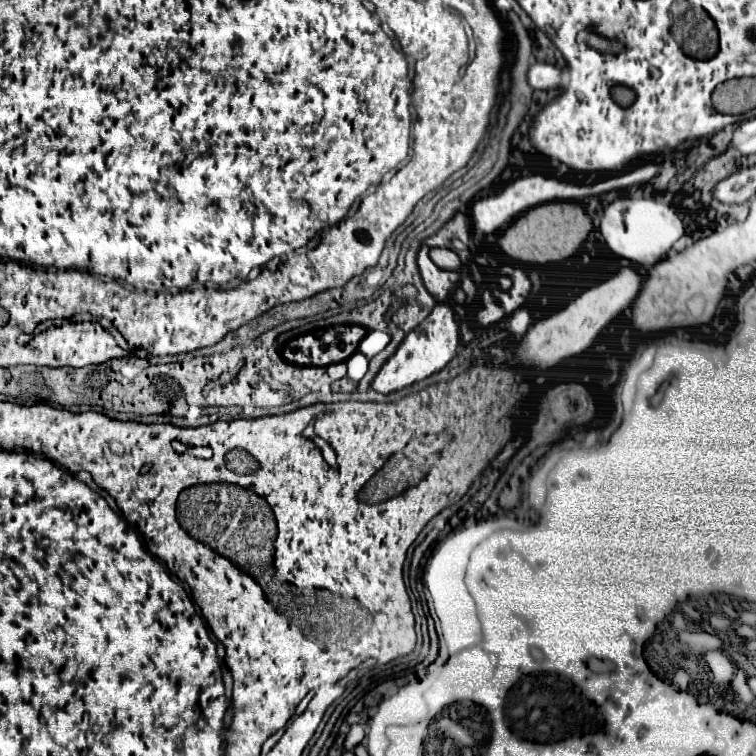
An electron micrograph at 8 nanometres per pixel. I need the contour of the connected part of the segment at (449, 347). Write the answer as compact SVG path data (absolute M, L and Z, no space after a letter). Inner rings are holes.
M439 303L431 311L431 315L415 331L411 331L405 337L405 341L395 351L395 355L381 367L379 375L373 381L373 389L379 393L393 393L397 389L403 389L411 383L417 383L417 381L441 371L455 357L457 345L459 345L459 327L457 327L455 315L447 305Z

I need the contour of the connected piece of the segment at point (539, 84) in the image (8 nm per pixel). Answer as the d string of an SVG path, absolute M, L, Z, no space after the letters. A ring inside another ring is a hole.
M533 63L529 69L529 83L533 85L533 89L543 89L543 91L559 89L563 83L561 69L549 63Z

